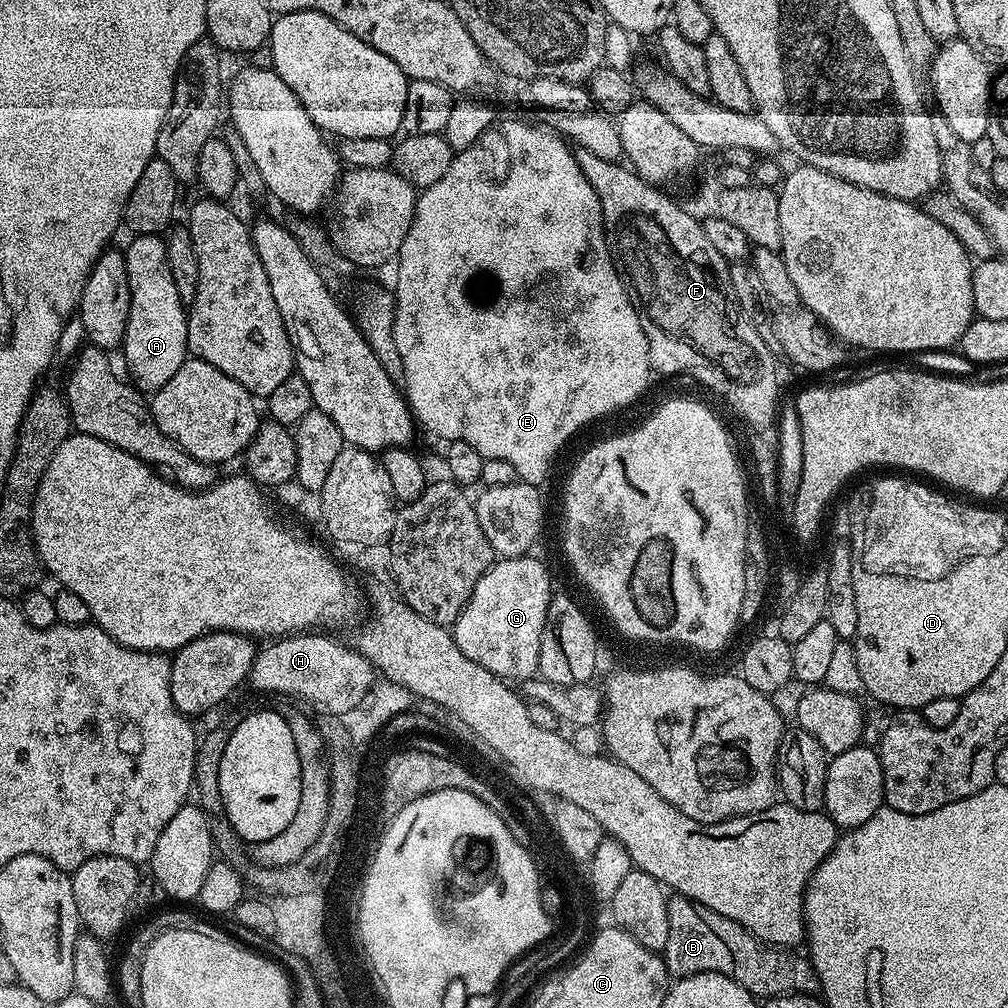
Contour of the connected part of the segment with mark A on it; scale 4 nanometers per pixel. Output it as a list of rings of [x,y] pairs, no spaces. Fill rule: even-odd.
[[[133,235],[123,249],[126,278],[130,278],[130,318],[122,345],[131,383],[141,393],[157,392],[189,359],[188,313],[166,262],[166,243],[160,236]],[[132,375],[132,376],[131,376]]]

